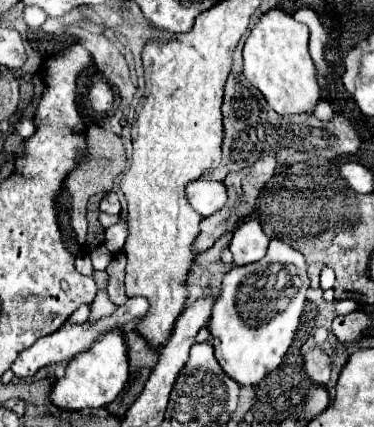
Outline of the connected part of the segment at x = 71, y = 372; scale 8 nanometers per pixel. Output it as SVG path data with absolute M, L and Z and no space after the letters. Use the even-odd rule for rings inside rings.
M120 329L102 335L90 351L72 359L66 367L66 375L56 379L50 391L50 401L62 411L80 411L80 409L98 409L112 403L128 381L128 357L126 341Z

